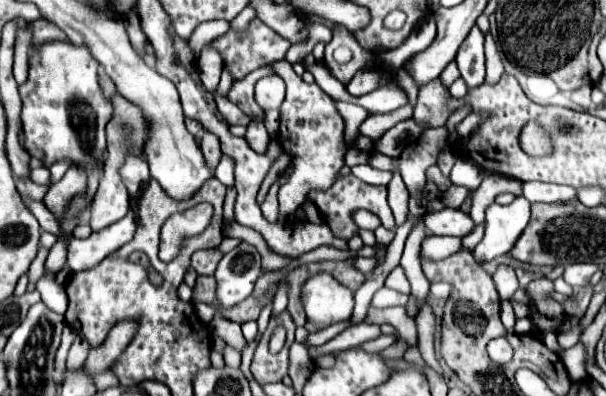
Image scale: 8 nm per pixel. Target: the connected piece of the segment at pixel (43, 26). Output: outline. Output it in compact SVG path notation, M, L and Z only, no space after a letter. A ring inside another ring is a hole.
M38 19L32 23L32 31L34 31L34 41L36 43L44 43L44 41L64 41L66 33L62 29L58 29L54 23L46 21L46 19Z

